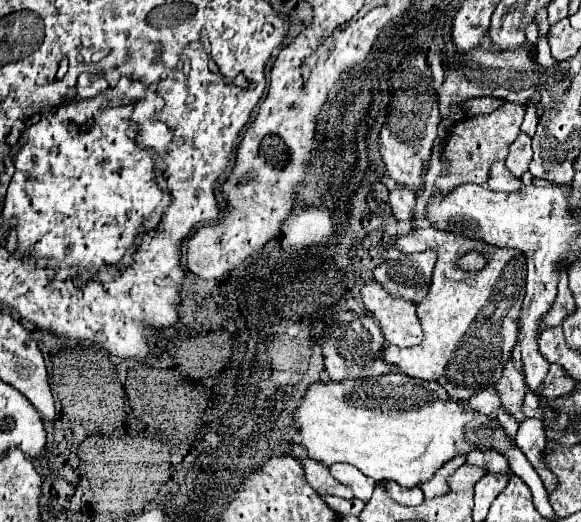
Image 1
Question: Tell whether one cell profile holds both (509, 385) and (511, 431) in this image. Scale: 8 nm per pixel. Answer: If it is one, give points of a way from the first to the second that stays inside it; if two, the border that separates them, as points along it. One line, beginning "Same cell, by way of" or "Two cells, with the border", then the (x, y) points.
Two cells, with the border (500, 408), (505, 409), (517, 421), (519, 426)

